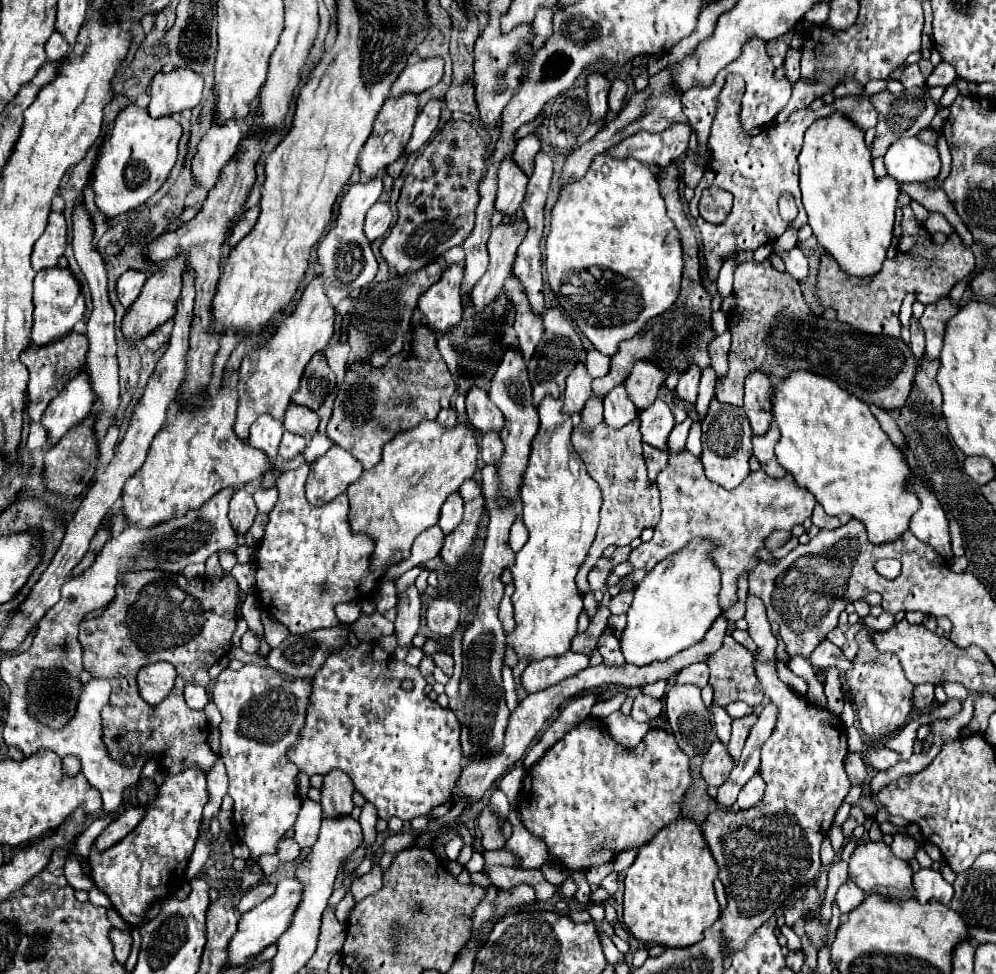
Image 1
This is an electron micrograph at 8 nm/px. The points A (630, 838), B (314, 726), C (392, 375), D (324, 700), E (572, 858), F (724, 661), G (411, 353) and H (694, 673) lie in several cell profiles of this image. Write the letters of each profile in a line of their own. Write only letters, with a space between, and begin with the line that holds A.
A E
B D
C G
F
H

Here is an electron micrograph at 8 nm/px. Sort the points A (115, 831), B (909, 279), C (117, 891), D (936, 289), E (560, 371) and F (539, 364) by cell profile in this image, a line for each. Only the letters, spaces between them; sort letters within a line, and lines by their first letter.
A
B D
C
E F

